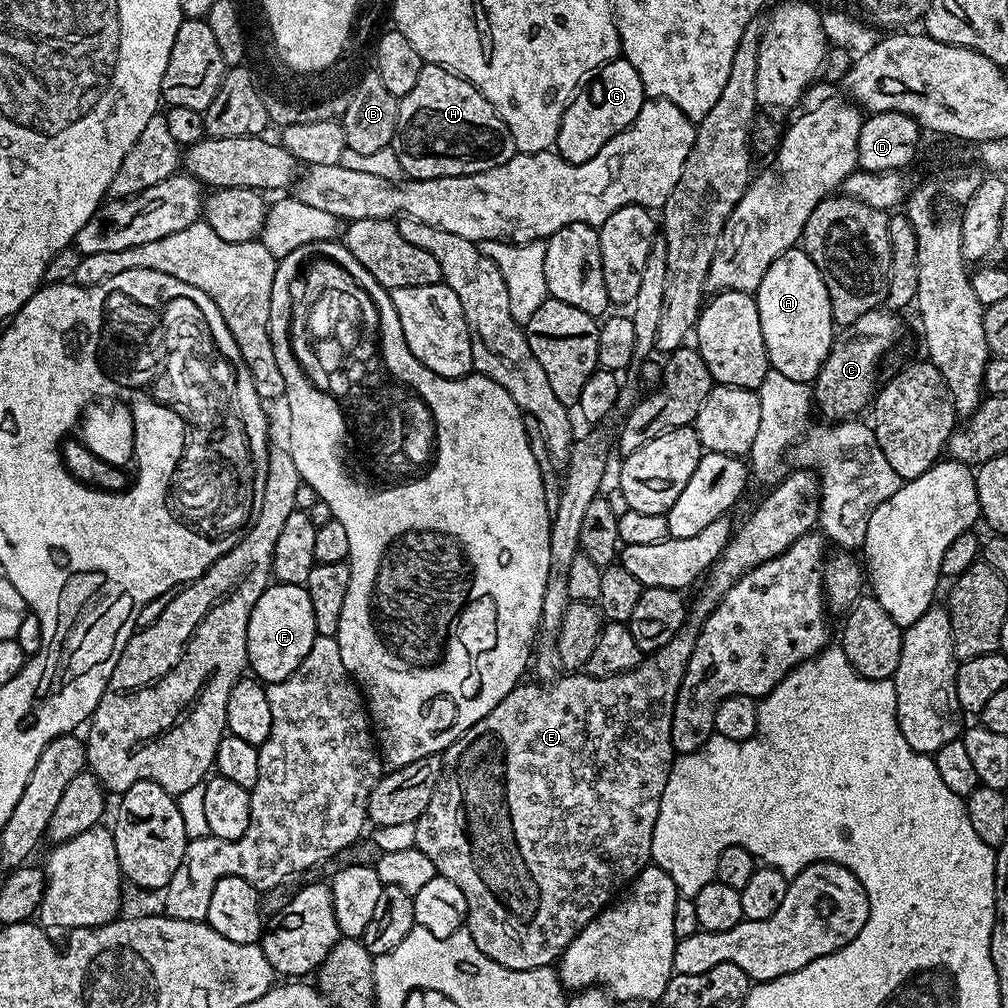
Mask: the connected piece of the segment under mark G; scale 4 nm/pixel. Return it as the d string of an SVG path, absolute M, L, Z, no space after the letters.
M617 58L601 64L593 75L587 77L582 90L577 91L562 114L562 126L558 126L558 138L554 145L556 155L568 164L581 164L594 158L594 154L598 154L610 138L632 125L644 103L646 97L642 78L638 78L638 70L634 70L628 60Z

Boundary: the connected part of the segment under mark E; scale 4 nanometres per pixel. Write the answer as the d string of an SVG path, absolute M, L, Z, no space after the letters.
M804 470L808 472L792 472L784 481L781 482L777 488L772 488L764 496L764 501L753 510L752 514L745 520L744 525L737 527L733 533L729 544L724 548L723 554L720 555L719 560L712 565L710 571L707 573L706 579L703 581L704 589L700 592L700 597L696 600L696 605L693 603L690 608L690 615L683 628L680 629L679 634L674 638L670 638L670 642L666 642L666 646L662 646L651 654L645 655L641 659L637 668L632 668L629 672L623 672L617 676L589 676L587 674L564 674L551 682L535 682L536 684L527 684L521 682L516 685L514 690L510 690L510 694L506 694L506 698L502 698L502 702L498 702L498 706L494 706L494 710L490 710L490 714L486 714L486 718L482 718L478 722L474 722L474 726L470 726L470 730L466 730L466 734L459 736L444 753L442 753L442 767L440 770L440 781L438 786L434 786L434 798L430 798L430 806L426 806L426 810L416 820L416 842L415 847L422 850L422 854L426 854L426 858L430 858L430 862L434 862L437 873L439 875L450 878L450 882L454 882L454 886L458 886L458 890L462 890L462 895L466 898L466 906L468 907L468 919L466 921L466 931L470 934L472 939L472 947L477 948L481 956L490 958L494 962L498 962L502 966L506 966L510 970L534 970L535 968L547 968L555 965L560 959L560 955L566 950L566 946L570 946L570 942L577 936L581 930L589 924L599 912L604 911L613 903L616 891L627 889L632 881L636 879L636 875L642 869L649 867L652 858L652 839L654 838L654 822L658 822L658 810L662 802L662 794L666 790L666 782L668 775L672 772L672 761L674 759L674 749L672 746L672 715L674 714L674 702L678 690L682 686L682 678L686 674L686 666L690 662L690 654L696 645L696 639L700 633L700 625L712 613L717 604L719 604L722 597L728 593L730 586L734 586L734 582L738 582L738 578L742 578L747 574L751 568L758 567L762 562L773 560L778 554L782 554L790 546L794 546L794 542L798 542L798 538L802 538L806 533L813 531L820 522L820 481L812 470Z

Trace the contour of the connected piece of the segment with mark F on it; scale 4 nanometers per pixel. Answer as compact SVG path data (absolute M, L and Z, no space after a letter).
M269 583L262 598L254 602L254 610L250 610L250 626L246 626L246 650L251 675L265 685L290 678L306 654L310 654L310 646L314 646L316 637L314 606L310 606L307 587L303 584Z

